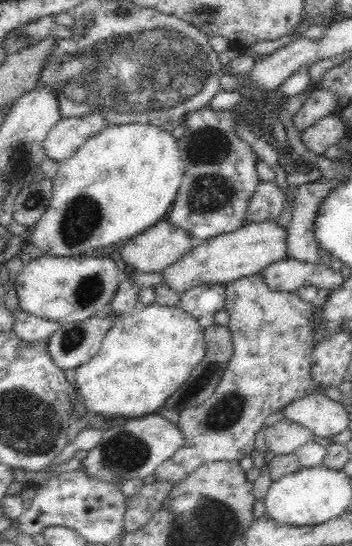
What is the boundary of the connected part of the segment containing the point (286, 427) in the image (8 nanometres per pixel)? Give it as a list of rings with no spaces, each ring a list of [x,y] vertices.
[[[280,421],[264,431],[265,445],[272,455],[294,454],[305,443],[313,440],[313,433],[290,421]]]

